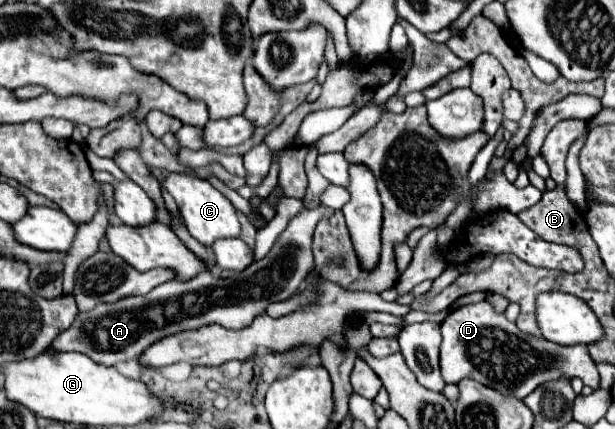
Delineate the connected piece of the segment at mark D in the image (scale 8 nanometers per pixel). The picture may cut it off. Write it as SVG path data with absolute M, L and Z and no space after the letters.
M487 301L465 305L447 315L441 323L441 373L445 383L459 383L461 379L473 379L487 387L493 387L501 395L525 399L539 385L557 379L579 377L585 385L597 389L591 383L591 355L585 345L561 347L547 339L525 335L515 323L507 321L503 313L497 313Z

